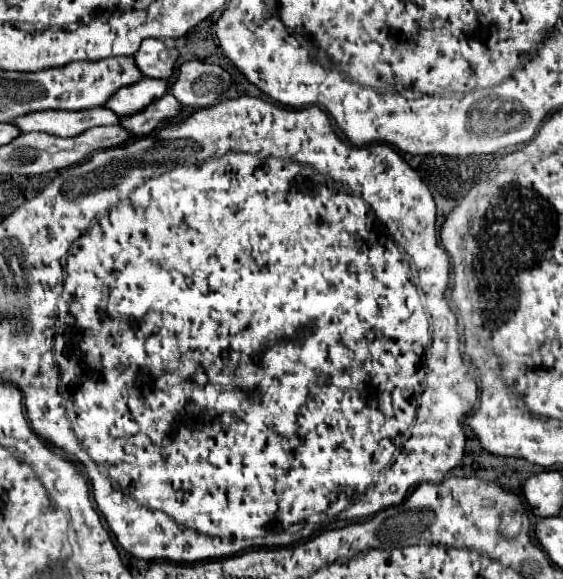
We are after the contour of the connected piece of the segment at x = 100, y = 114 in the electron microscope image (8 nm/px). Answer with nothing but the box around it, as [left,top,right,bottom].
[16,108,120,136]

